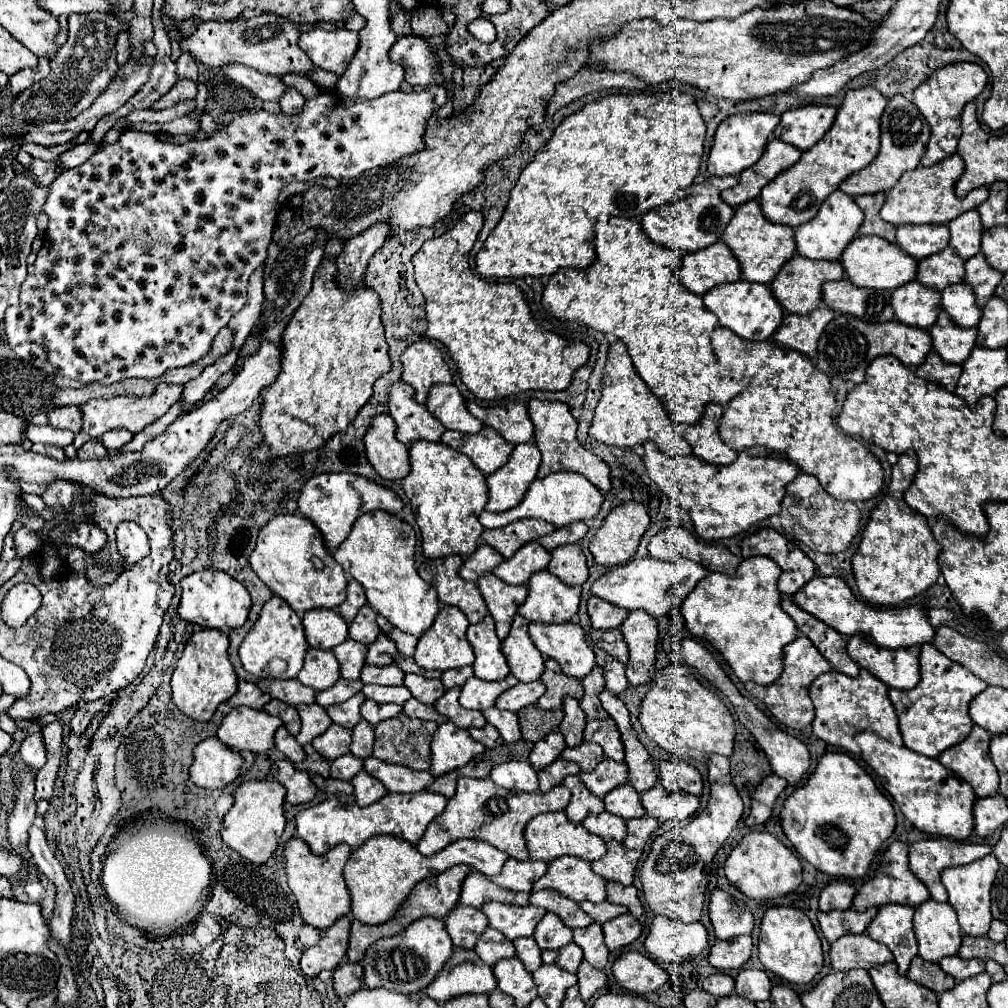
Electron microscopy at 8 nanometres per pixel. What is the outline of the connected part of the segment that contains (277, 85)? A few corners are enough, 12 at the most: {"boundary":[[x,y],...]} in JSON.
{"boundary":[[243,64],[221,68],[225,76],[255,92],[261,100],[277,102],[285,92],[279,76],[245,68]]}

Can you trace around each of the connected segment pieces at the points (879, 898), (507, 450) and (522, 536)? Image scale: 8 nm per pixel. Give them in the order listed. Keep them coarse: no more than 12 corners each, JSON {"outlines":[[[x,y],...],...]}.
{"outlines":[[[893,842],[853,908],[919,906],[929,890],[913,876],[907,846]],[[491,426],[477,434],[447,430],[441,442],[483,476],[499,470],[515,448]],[[517,520],[481,538],[511,558],[527,542],[547,536],[555,526],[545,520]]]}

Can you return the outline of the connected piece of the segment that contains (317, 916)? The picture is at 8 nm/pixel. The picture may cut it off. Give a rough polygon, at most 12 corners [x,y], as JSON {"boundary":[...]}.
{"boundary":[[285,846],[287,880],[305,924],[327,930],[351,914],[343,868],[351,848],[325,856]]}

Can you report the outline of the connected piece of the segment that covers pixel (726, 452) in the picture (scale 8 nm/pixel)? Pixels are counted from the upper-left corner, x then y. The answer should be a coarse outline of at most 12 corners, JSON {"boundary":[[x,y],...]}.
{"boundary":[[709,404],[681,432],[693,454],[725,466],[737,458],[719,436],[723,408]]}

